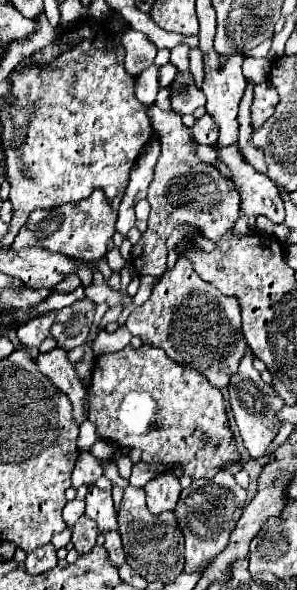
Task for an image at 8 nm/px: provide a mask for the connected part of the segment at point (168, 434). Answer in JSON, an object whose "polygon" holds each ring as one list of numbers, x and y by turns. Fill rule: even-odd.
{"polygon":[[142,345,140,349,132,349,132,347,124,347,122,351,116,351,116,353,106,353,106,355,100,355,96,359,96,365,94,365,94,373,92,373,92,379,90,379,90,387,88,387,88,419,98,427,98,437,100,439,110,439,114,441,116,445,120,447,130,447,130,449,140,449,142,451,142,461,144,463,178,463,184,467,184,473,190,475,192,479,212,479,224,461,236,461,240,459,240,453,236,449,236,441,232,437,232,431,230,431,230,425,228,425,228,415,226,415,226,407,224,407,224,397,220,393,218,387,210,385,206,381,206,377,202,373,198,373,196,369,190,369,190,367,182,367,178,363,174,363,166,353,164,349,158,349,158,347,150,347,150,345]]}

